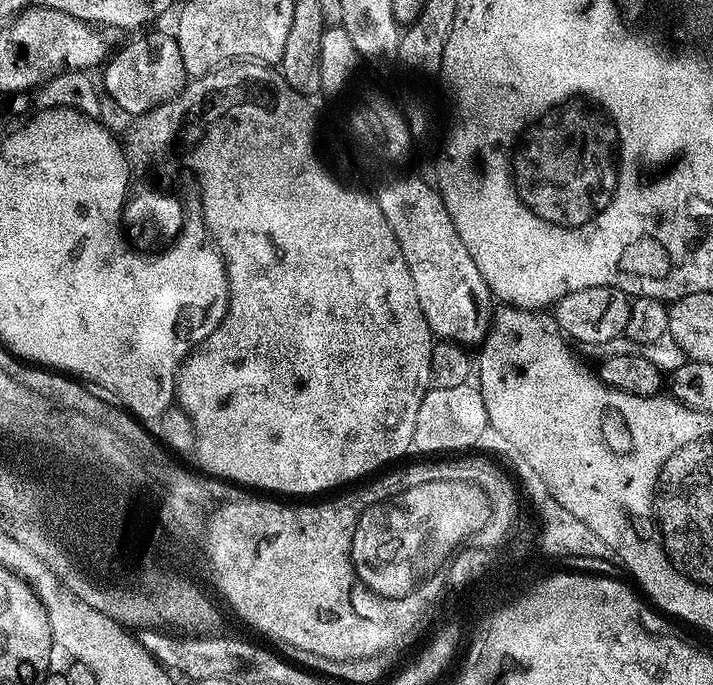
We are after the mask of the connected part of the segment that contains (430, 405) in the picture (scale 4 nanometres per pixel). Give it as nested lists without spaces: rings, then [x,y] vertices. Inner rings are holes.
[[[469,382],[462,386],[442,386],[429,388],[426,398],[422,398],[422,406],[418,409],[418,419],[414,422],[413,449],[420,452],[440,452],[436,454],[460,454],[465,450],[475,449],[476,443],[489,431],[490,425],[486,414],[486,402],[482,402],[482,394],[475,383]]]

